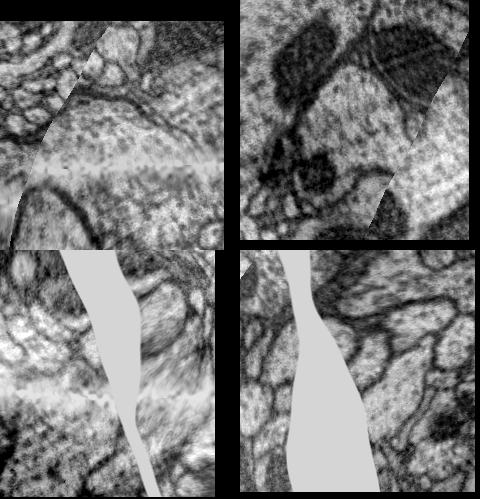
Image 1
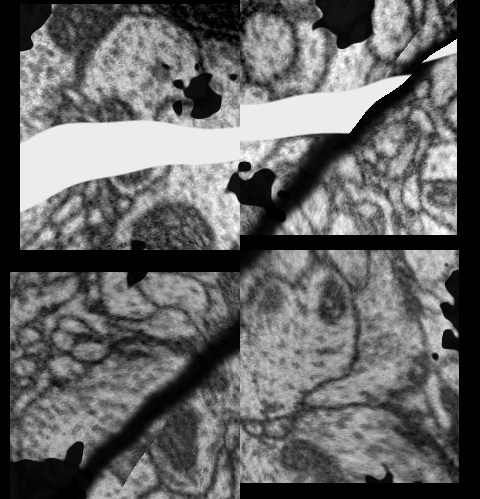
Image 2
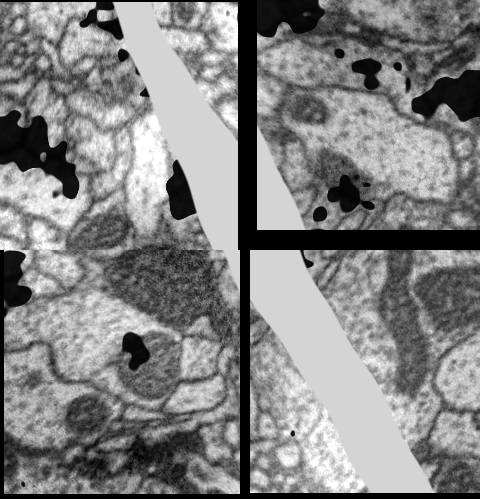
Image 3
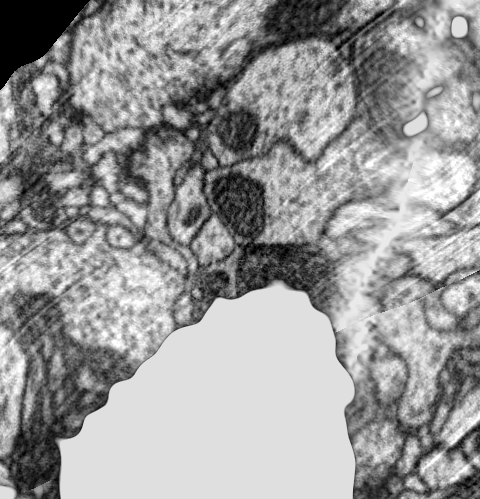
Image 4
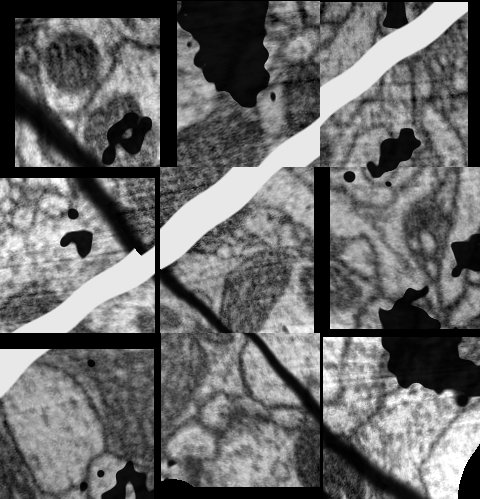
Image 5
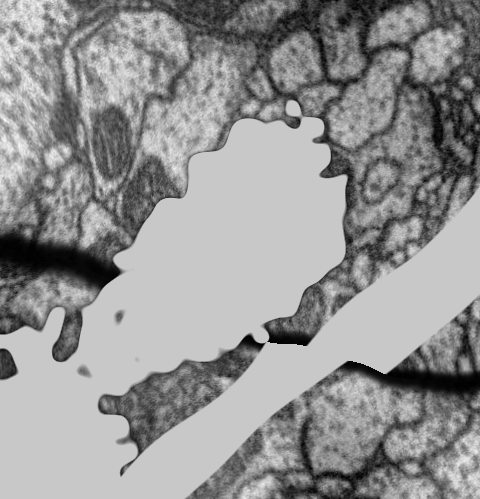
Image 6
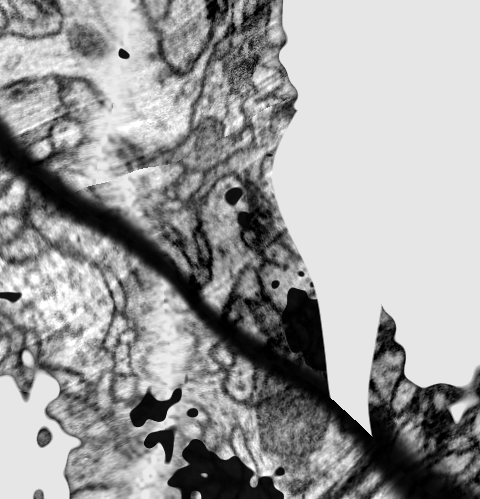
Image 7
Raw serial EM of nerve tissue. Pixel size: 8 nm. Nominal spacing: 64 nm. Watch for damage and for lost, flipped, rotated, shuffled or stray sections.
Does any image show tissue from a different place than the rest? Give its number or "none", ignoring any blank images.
7

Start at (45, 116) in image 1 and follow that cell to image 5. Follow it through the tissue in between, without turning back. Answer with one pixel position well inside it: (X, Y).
(56, 207)

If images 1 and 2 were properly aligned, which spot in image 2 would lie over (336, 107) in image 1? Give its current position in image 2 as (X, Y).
(120, 58)

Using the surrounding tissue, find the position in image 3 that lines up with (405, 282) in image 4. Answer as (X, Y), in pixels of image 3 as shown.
(91, 198)

